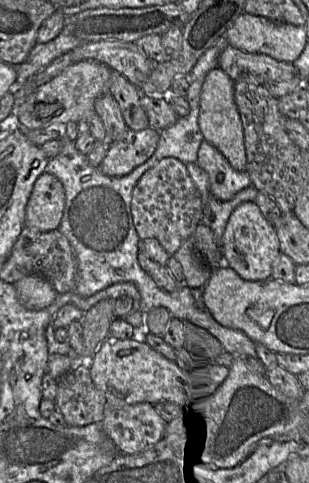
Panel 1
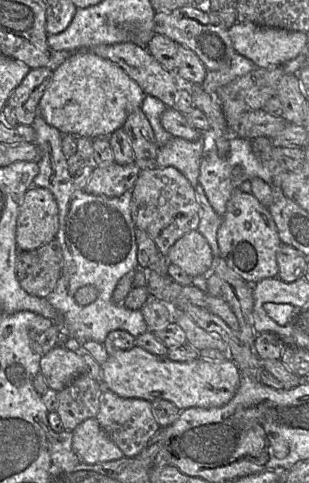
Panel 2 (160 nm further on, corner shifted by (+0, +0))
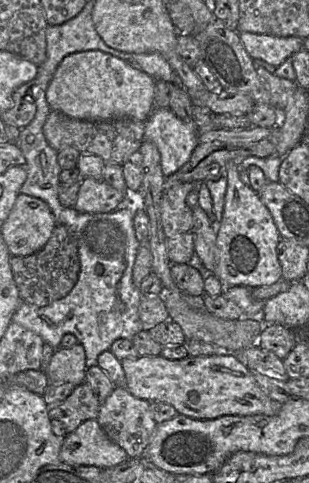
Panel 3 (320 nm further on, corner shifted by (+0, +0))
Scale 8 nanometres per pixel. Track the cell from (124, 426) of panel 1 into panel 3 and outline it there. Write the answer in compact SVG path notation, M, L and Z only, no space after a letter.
M115 387L113 392L100 405L97 422L106 435L120 446L131 458L144 455L157 426L150 410L150 403L133 396L126 388Z

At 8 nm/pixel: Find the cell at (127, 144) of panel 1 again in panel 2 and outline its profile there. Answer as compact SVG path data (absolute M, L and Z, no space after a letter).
M135 161L126 165L114 162L105 167L96 166L84 190L93 195L119 197L133 189L140 171Z

